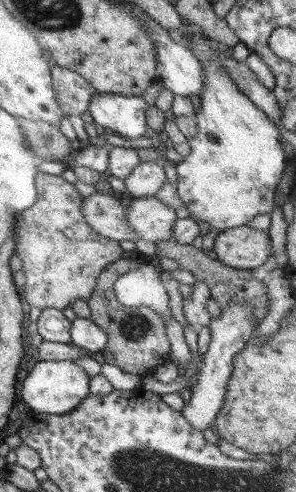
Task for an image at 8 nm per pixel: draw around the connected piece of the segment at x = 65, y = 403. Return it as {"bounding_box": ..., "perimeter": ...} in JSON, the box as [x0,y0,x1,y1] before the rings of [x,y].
{"bounding_box":[21,361,91,415],"perimeter":[[[40,361],[25,378],[23,386],[21,386],[21,398],[34,412],[54,415],[67,414],[77,408],[84,398],[91,395],[89,380],[89,374],[73,361]]]}

